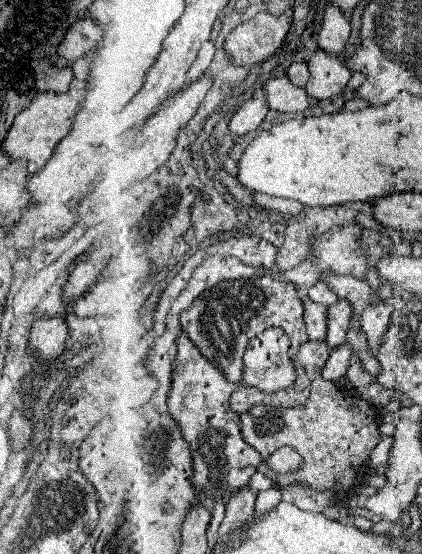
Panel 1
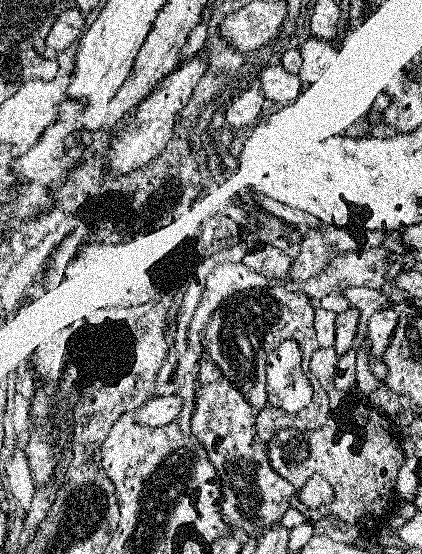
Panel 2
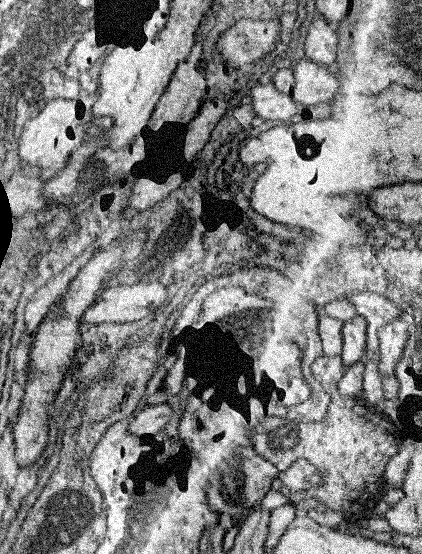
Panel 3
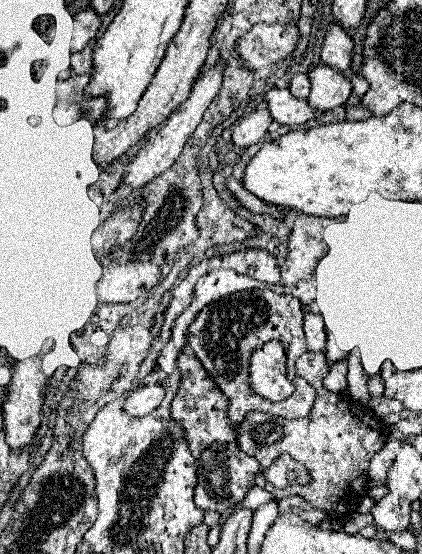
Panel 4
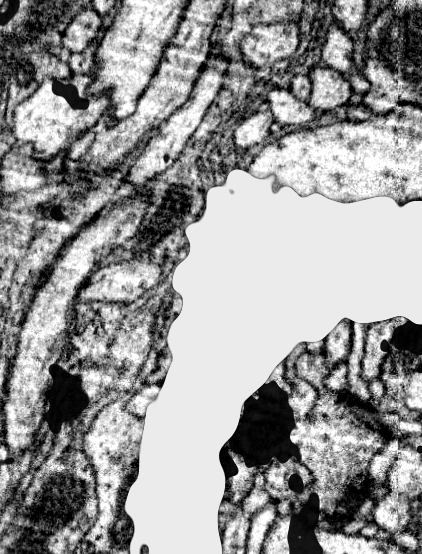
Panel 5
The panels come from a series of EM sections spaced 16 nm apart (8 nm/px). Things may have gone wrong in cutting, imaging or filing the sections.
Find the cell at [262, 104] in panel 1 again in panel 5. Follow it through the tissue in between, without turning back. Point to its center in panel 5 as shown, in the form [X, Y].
[253, 130]

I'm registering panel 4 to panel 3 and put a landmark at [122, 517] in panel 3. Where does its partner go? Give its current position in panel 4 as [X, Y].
[113, 498]

